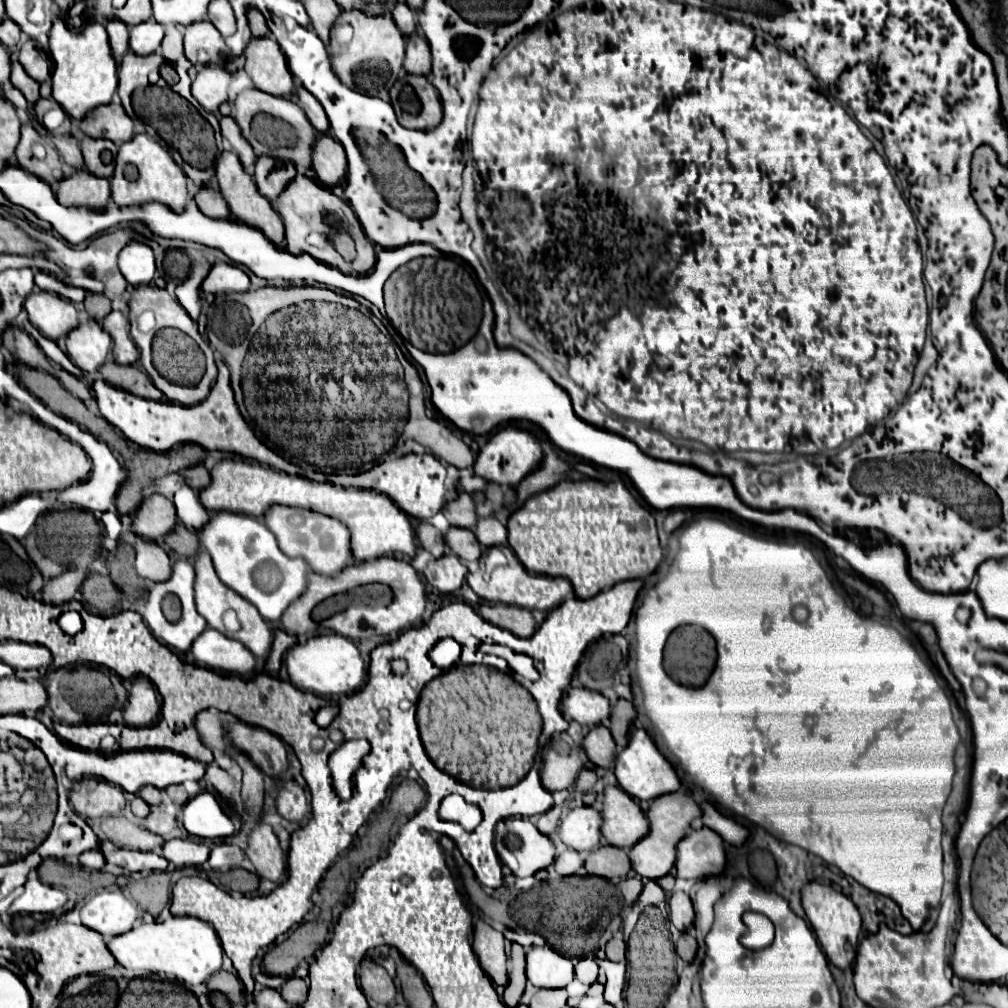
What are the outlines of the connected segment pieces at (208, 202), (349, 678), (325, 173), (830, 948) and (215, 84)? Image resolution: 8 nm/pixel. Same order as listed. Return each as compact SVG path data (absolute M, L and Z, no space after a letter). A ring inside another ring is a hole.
M204 187L196 193L194 197L198 209L214 219L232 219L232 213L224 201L224 197L220 195L220 191L216 187Z
M336 633L332 635L320 635L308 639L304 645L296 645L286 653L286 669L292 679L292 683L302 689L316 695L352 695L360 691L366 683L368 669L364 659L360 657L358 647Z
M330 135L316 137L316 145L312 149L312 169L316 171L320 183L330 189L344 181L348 171L344 149Z
M810 883L802 889L802 907L806 911L806 917L812 925L812 931L816 933L816 939L822 945L822 951L828 955L828 959L832 961L832 965L836 965L838 969L848 969L852 967L854 959L856 959L856 949L858 949L858 939L860 939L860 913L854 907L854 903L842 895L836 893L832 887L828 885L818 885L818 883Z
M210 65L198 71L192 83L194 99L208 111L218 115L218 107L228 99L226 91L232 75L222 65Z

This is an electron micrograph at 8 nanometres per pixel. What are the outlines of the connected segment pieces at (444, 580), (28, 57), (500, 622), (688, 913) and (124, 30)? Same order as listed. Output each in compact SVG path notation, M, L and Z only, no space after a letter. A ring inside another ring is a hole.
M444 555L440 559L432 559L424 571L426 581L442 593L458 591L466 579L466 565L456 555Z
M32 39L24 41L18 53L18 61L24 67L24 71L38 83L50 79L50 67L48 61L40 55L40 51L36 49L36 43Z
M488 605L478 611L486 621L514 633L516 637L532 637L536 631L536 619L528 609L516 609L514 605Z
M677 892L667 903L669 919L678 931L686 931L692 924L692 901L684 892Z
M108 21L104 27L108 33L112 57L116 59L116 63L120 63L122 55L128 51L128 27L122 21Z

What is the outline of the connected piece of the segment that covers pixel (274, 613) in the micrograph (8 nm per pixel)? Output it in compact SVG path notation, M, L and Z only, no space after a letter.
M220 511L212 515L198 535L214 561L220 581L250 601L266 621L280 621L286 607L306 591L308 563L300 557L286 557L262 519Z

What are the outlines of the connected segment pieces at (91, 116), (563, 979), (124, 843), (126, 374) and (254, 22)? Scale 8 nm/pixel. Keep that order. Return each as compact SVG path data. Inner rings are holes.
M108 103L100 105L82 119L80 129L92 139L110 139L114 143L124 143L132 139L132 119L126 115L122 105Z
M548 945L532 947L528 951L526 977L538 989L562 989L574 979L574 965Z
M104 817L102 821L104 835L118 847L136 849L136 851L154 851L164 845L164 839L156 833L138 827L126 817Z
M108 361L100 367L100 373L106 383L110 383L118 389L124 389L132 395L152 399L152 401L162 399L162 393L152 385L148 375L144 371L140 371L138 367L132 367L132 365L126 367L126 365L118 365L114 361Z
M254 9L248 11L248 23L250 23L252 37L266 37L266 35L268 35L268 27L266 27L264 17L258 15Z

